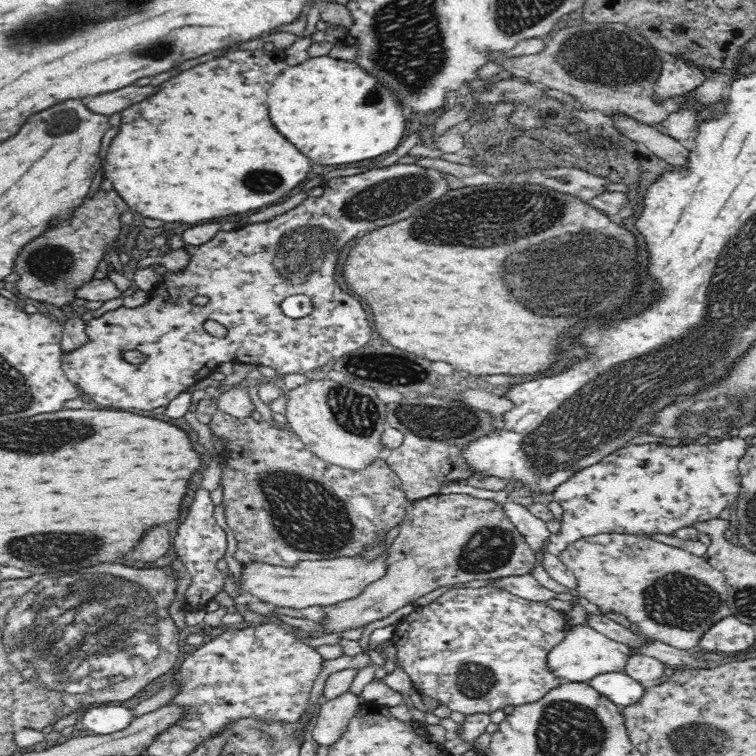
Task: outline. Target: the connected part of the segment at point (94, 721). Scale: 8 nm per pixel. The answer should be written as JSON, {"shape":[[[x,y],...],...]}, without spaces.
{"shape":[[[106,704],[87,708],[83,712],[81,722],[96,735],[105,735],[124,730],[134,719],[133,709]]]}

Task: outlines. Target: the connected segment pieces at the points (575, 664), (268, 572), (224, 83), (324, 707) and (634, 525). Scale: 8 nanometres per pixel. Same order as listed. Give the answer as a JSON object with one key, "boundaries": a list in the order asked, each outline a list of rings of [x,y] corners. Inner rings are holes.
{"boundaries":[[[[584,624],[572,628],[565,639],[547,654],[547,666],[552,675],[562,679],[563,682],[586,683],[598,674],[622,671],[631,654],[628,645],[612,640]]],[[[388,551],[376,560],[365,560],[363,556],[340,557],[332,560],[301,561],[291,568],[256,562],[242,568],[240,593],[250,593],[254,600],[293,609],[311,606],[328,607],[360,595],[366,586],[383,578],[387,572]]],[[[240,50],[206,64],[198,64],[162,82],[154,96],[134,104],[134,114],[138,116],[130,118],[128,114],[122,114],[120,130],[110,144],[106,158],[108,174],[114,182],[116,193],[124,198],[129,208],[144,217],[164,223],[186,224],[204,224],[208,220],[218,220],[230,214],[266,208],[277,203],[283,197],[282,194],[289,195],[296,186],[304,183],[312,162],[290,142],[286,142],[286,138],[274,130],[268,118],[268,108],[264,104],[266,86],[262,84],[266,84],[266,80],[274,80],[274,74],[278,74],[282,68],[286,68],[285,50]]],[[[350,690],[340,694],[338,698],[323,701],[316,717],[316,726],[312,728],[315,744],[334,745],[345,733],[350,719],[356,716],[363,696],[356,696]]],[[[727,437],[718,441],[683,442],[676,446],[647,443],[628,445],[605,456],[600,462],[574,473],[566,482],[559,484],[553,492],[553,500],[562,507],[560,532],[551,534],[544,546],[542,565],[552,579],[573,591],[577,586],[576,577],[560,560],[560,554],[581,538],[593,537],[597,534],[669,534],[678,528],[692,526],[718,518],[724,508],[737,502],[741,487],[739,462],[750,446],[748,439]]]]}

